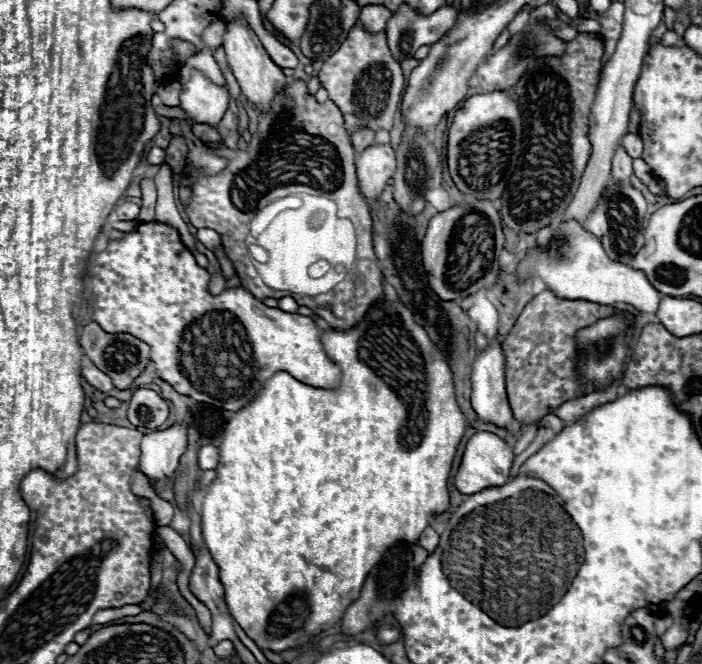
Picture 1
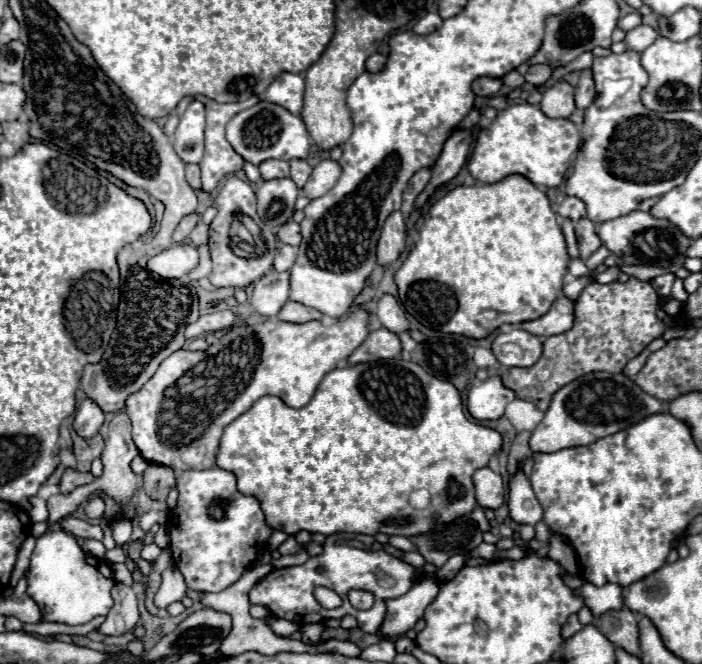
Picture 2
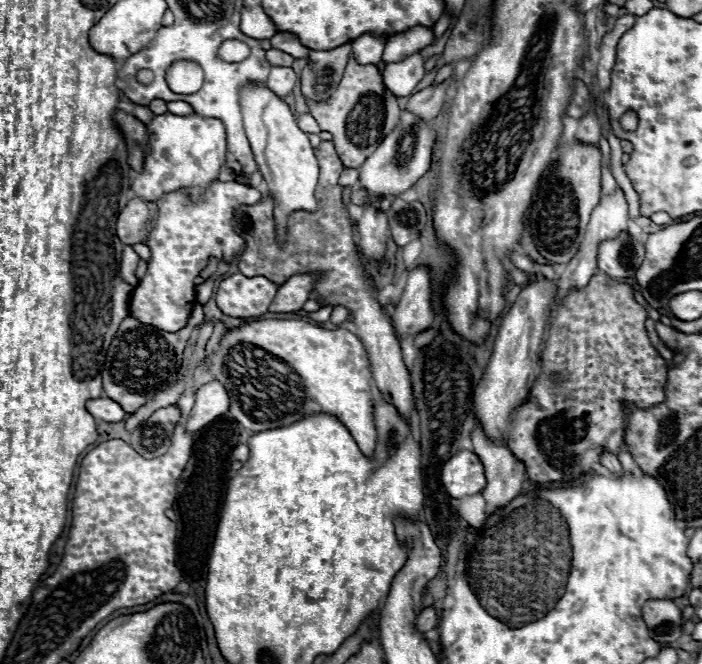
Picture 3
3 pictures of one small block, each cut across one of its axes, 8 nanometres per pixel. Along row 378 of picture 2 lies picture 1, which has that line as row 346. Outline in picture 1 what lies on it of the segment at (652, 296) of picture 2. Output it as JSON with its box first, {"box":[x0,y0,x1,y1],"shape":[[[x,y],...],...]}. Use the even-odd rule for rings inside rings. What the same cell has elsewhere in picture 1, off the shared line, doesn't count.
{"box":[502,290,618,424],"shape":[[[544,290],[526,304],[526,308],[520,314],[520,320],[516,320],[514,328],[502,342],[502,350],[506,354],[508,400],[518,422],[538,424],[544,414],[550,414],[550,408],[558,408],[560,404],[588,390],[580,386],[578,376],[574,372],[576,368],[574,334],[578,328],[590,326],[598,318],[610,316],[614,312],[618,310],[604,304],[556,298],[550,290]]]}

